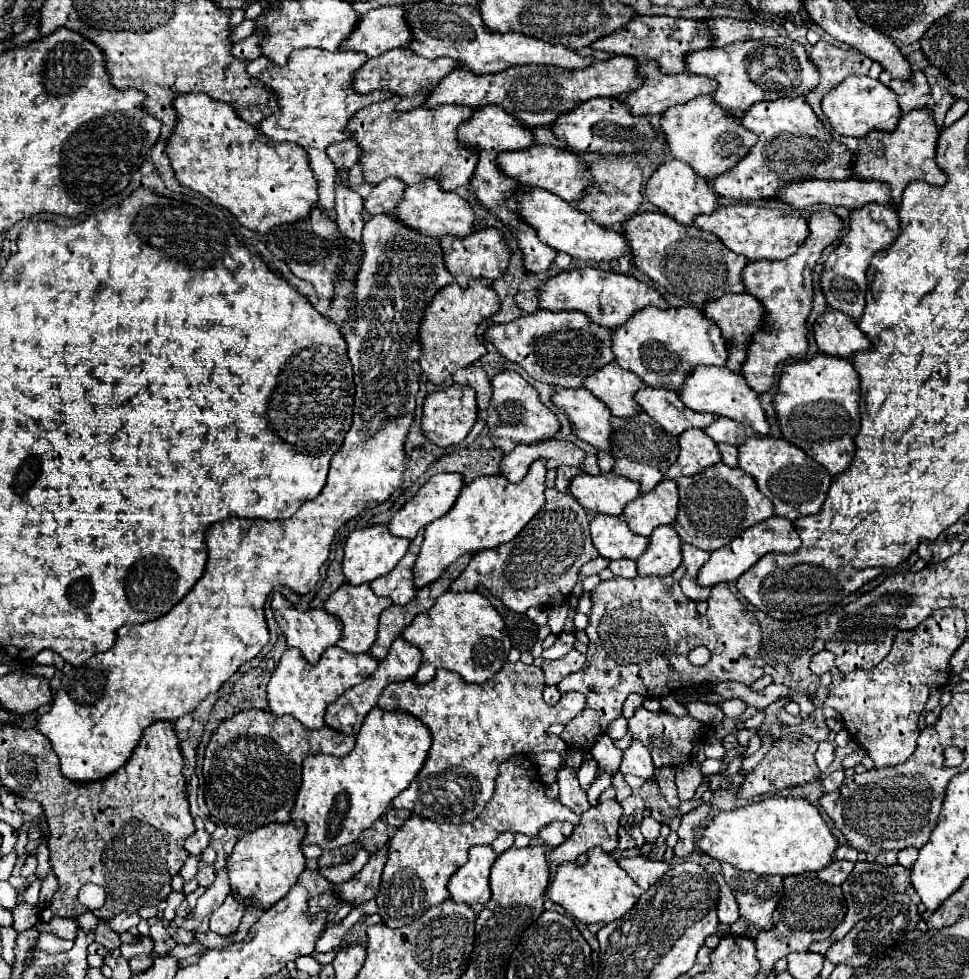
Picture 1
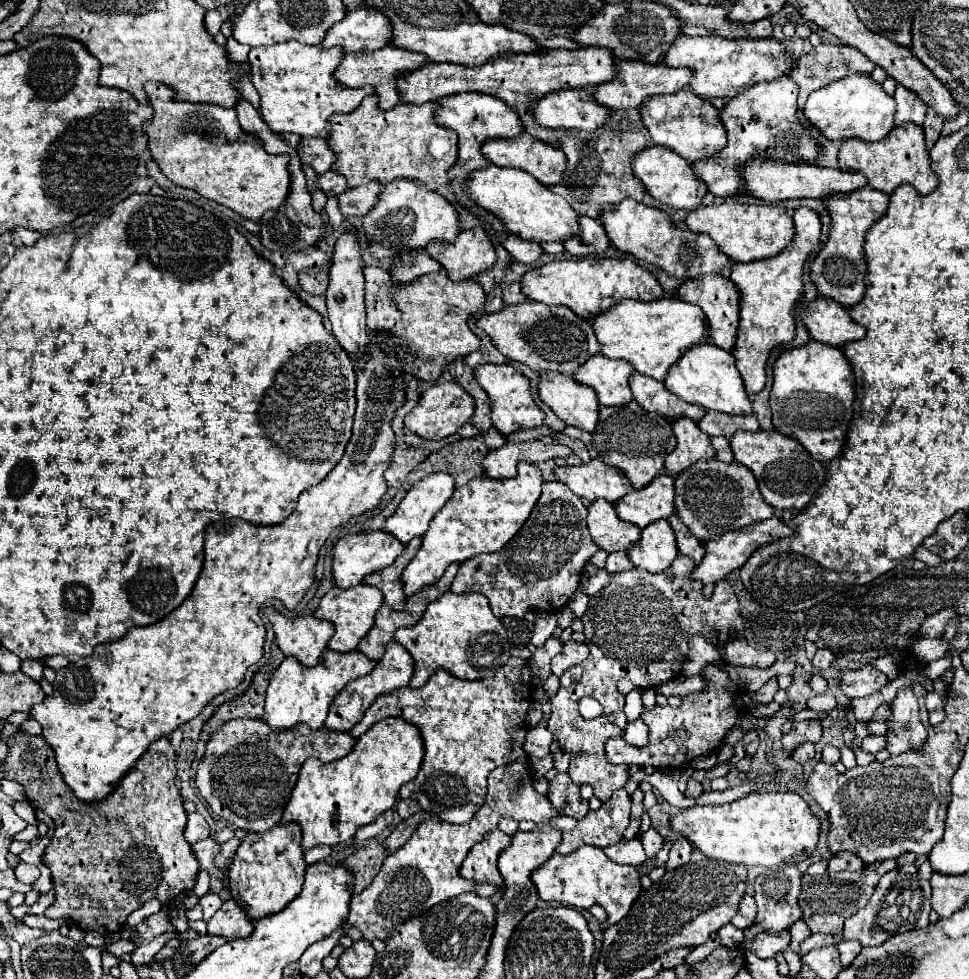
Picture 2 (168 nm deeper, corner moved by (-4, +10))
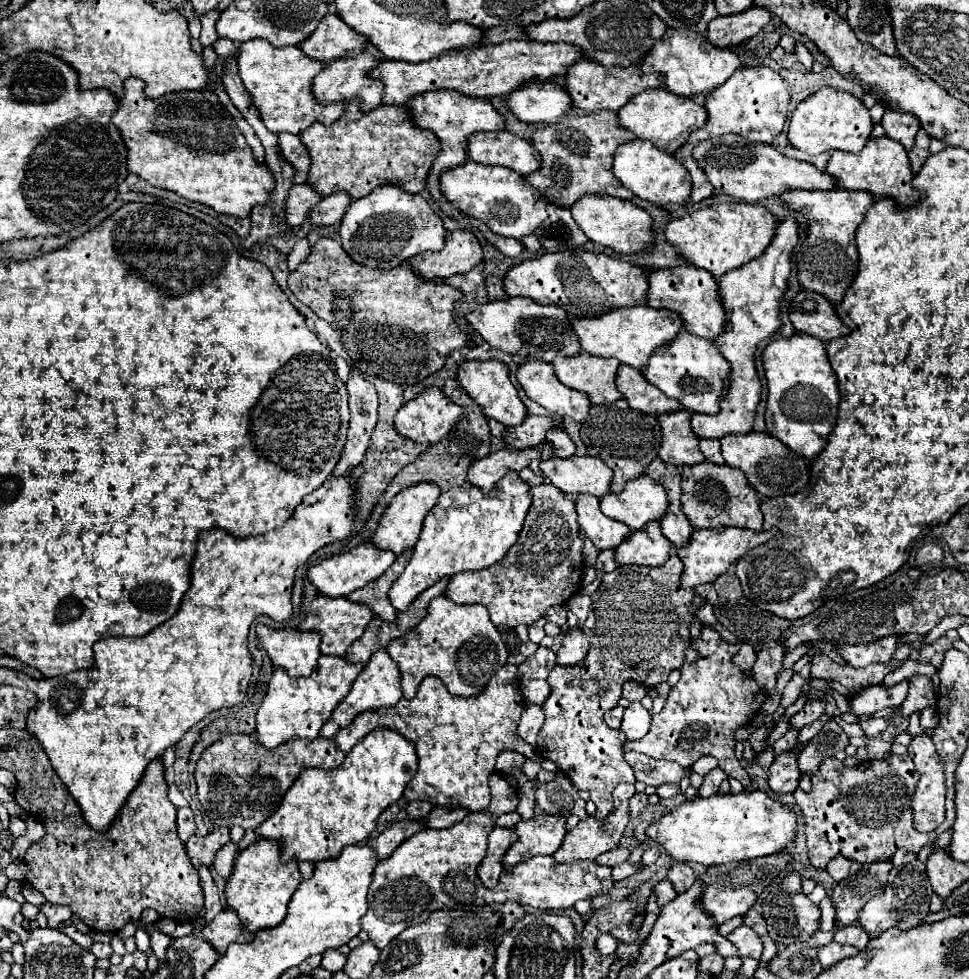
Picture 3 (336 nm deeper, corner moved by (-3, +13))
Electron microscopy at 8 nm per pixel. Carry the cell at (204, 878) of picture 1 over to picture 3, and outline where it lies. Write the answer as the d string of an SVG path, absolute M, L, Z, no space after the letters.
M217 828L213 832L209 832L207 836L199 836L199 834L191 836L185 842L185 848L191 858L199 860L199 864L211 866L215 852L227 842L229 842L229 828Z

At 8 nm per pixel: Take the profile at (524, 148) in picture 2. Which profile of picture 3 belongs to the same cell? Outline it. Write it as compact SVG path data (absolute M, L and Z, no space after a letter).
M475 132L469 136L469 158L479 164L507 166L521 176L533 174L541 166L541 154L529 140L511 132Z

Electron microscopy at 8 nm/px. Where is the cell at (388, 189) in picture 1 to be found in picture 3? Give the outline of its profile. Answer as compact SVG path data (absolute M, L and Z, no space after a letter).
M339 190L339 192L333 192L331 196L325 196L311 212L309 212L309 218L313 224L317 226L331 226L331 224L339 224L345 216L345 210L347 206L351 204L351 198L347 192Z

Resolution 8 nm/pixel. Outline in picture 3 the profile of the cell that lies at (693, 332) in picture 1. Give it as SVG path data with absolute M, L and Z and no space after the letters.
M649 306L617 308L597 318L571 318L571 322L585 352L603 358L617 358L621 364L629 364L637 370L643 370L653 352L663 346L669 346L685 326L683 318L677 312Z

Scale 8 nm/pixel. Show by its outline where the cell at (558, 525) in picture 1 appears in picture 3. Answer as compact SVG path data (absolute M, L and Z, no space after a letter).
M541 484L531 488L533 504L527 512L523 530L519 532L517 542L507 550L507 554L495 562L491 568L483 568L477 572L459 572L451 576L449 586L445 590L445 596L449 596L457 604L473 604L479 602L489 610L489 616L495 626L509 626L515 628L519 624L533 624L551 606L565 604L579 588L581 588L581 574L583 574L583 540L581 530L575 516L575 500L571 500L567 494L563 494L553 484Z

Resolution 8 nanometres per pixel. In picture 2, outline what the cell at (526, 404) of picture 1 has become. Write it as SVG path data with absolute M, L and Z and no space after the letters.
M484 363L484 365L478 365L474 369L474 377L490 399L490 409L492 409L490 417L492 417L494 427L502 435L510 435L516 429L524 429L524 427L540 427L544 423L544 413L538 409L538 405L534 403L534 399L530 395L528 379L522 373L518 373L512 365L508 365L508 363L504 363L504 365Z

